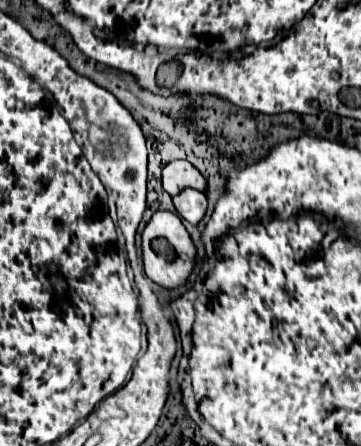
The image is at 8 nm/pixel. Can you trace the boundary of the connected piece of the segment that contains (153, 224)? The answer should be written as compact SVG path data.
M169 211L153 213L153 217L149 219L149 223L145 225L141 233L141 253L143 253L145 275L157 285L167 287L167 289L173 289L185 283L193 269L193 261L195 261L195 247L193 247L189 233L185 231L181 223L181 217Z

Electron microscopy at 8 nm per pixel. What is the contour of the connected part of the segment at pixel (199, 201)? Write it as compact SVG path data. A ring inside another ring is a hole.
M187 187L179 195L173 197L173 205L183 219L197 225L207 211L207 197L205 197L205 193Z

